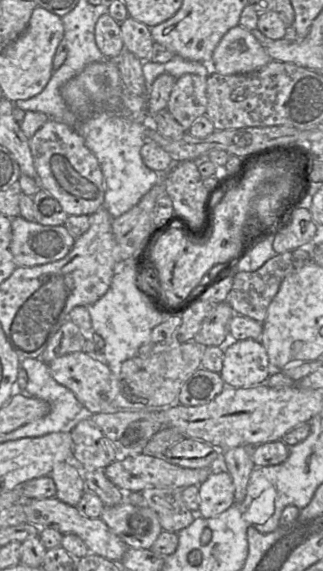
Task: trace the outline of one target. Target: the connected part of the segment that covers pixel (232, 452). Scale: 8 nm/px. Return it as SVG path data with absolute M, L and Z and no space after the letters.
M236 446L223 451L224 470L232 477L235 494L234 501L241 503L247 494L250 475L255 468L250 450L245 446Z

